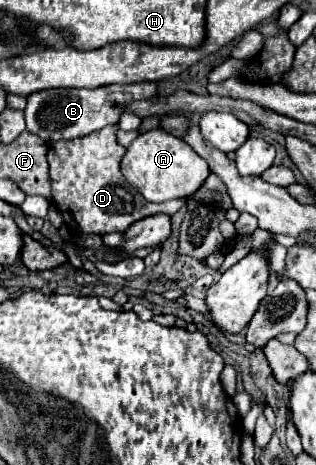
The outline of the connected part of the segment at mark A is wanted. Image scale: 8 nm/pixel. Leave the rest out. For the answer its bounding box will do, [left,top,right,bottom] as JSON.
[122,128,210,202]

